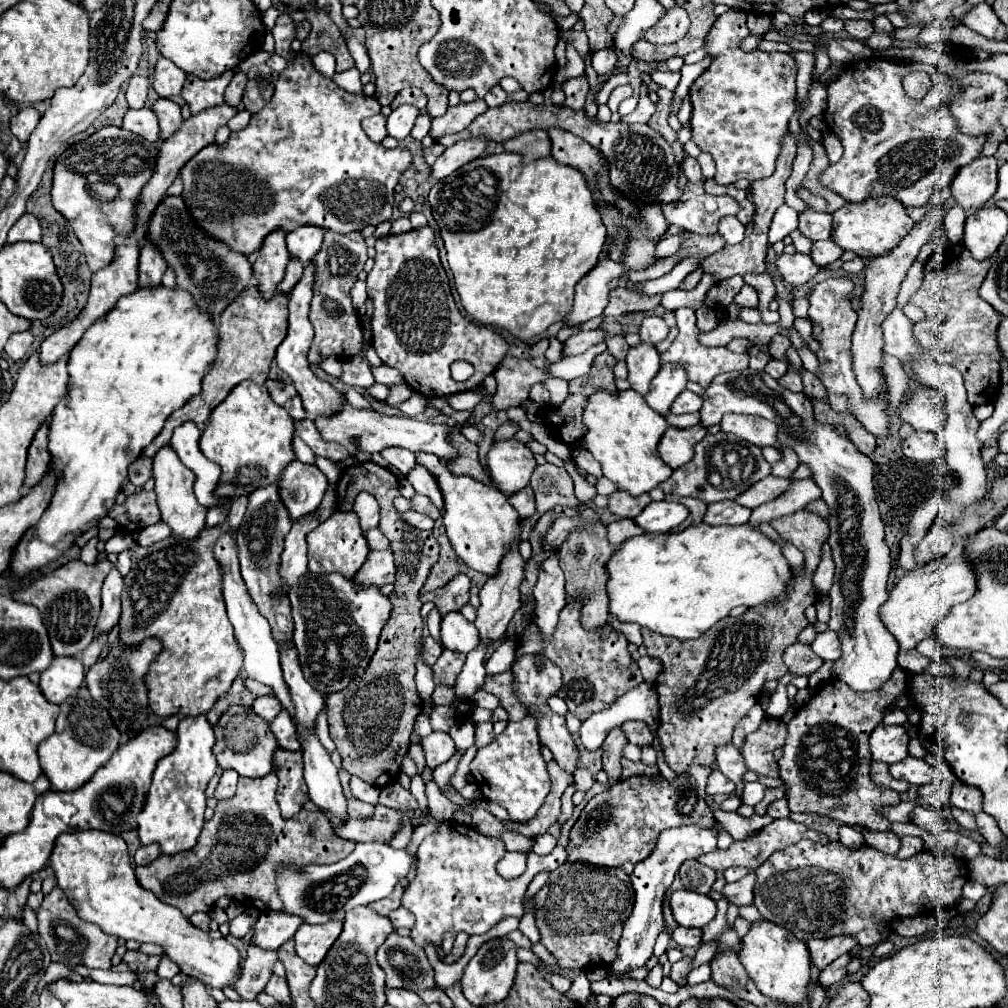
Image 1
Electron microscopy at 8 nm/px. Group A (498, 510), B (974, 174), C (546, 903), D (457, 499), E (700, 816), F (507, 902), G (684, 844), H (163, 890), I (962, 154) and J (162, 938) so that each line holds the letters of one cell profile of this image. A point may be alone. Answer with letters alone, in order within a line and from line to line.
A D
B
C
E
F
G
H
I
J

